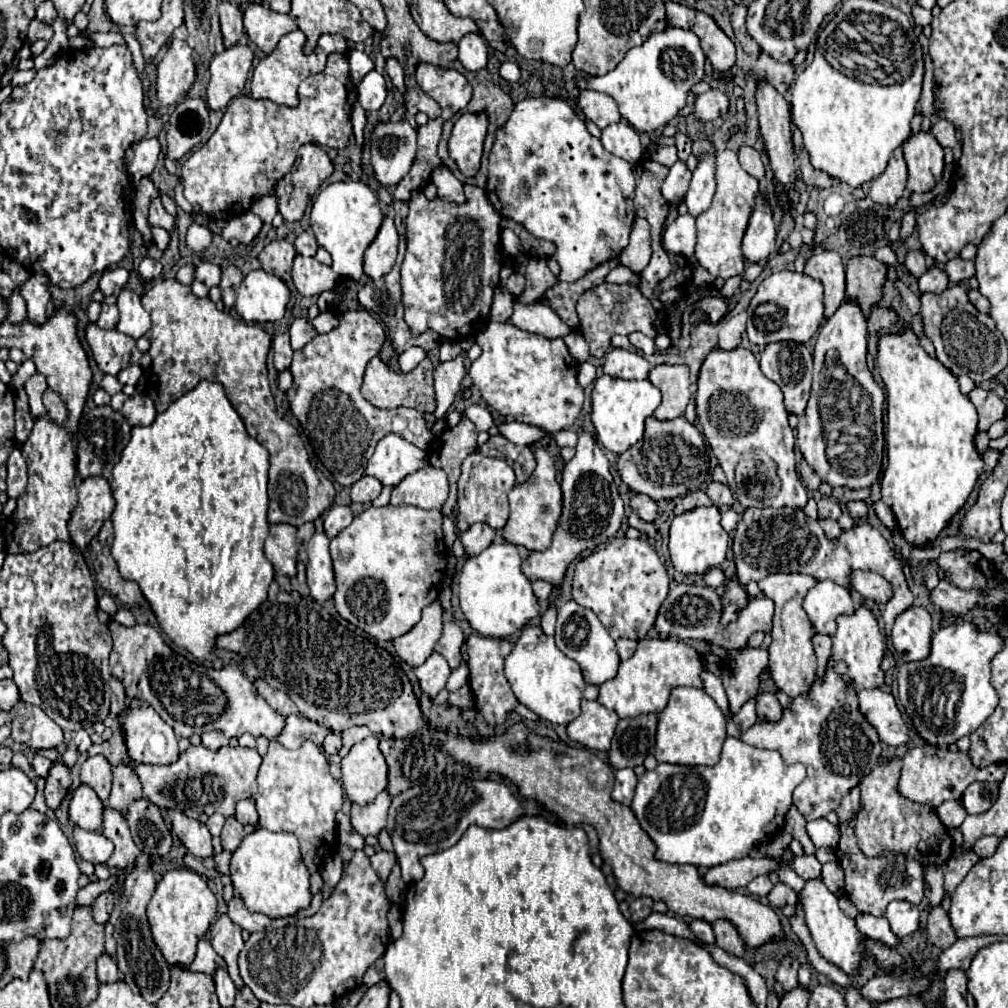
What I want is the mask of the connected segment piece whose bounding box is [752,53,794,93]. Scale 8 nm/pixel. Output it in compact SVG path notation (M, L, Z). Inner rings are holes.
M762 53L756 67L752 69L752 75L756 81L766 79L770 81L780 93L786 93L788 87L794 83L794 67L792 63L778 63L770 55Z

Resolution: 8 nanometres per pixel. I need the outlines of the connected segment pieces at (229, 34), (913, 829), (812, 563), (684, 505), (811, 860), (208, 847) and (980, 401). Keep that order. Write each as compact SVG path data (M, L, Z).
M222 1L218 5L218 13L220 13L220 29L222 29L222 37L224 37L224 47L230 49L244 37L242 13L236 5L232 5L228 1Z
M892 759L874 767L862 781L860 781L860 795L862 795L862 811L858 813L856 823L856 837L860 849L868 857L878 857L882 853L910 853L910 857L922 861L922 865L944 865L952 855L952 837L948 835L946 827L938 819L936 811L928 805L914 803L902 797L896 791L898 777L900 777L900 759Z
M746 509L734 531L732 551L736 561L736 577L742 585L748 585L750 581L762 581L770 573L806 573L816 581L832 579L842 587L850 587L852 569L874 571L882 575L894 585L894 591L900 591L902 585L906 585L902 563L896 559L896 551L870 523L856 523L836 541L828 541L820 523L806 517L802 509Z
M696 489L684 497L678 497L676 499L676 507L674 507L674 513L684 513L686 509L694 509L698 505L712 505L712 501L706 497L706 493L702 489Z
M802 855L794 859L792 869L802 877L802 879L814 879L820 877L822 873L822 863L814 855Z
M168 809L168 817L172 821L174 833L178 835L178 839L184 843L184 847L192 855L196 855L196 857L214 855L212 835L204 823L200 823L198 819L192 819L192 817L184 815L182 811L176 811L176 809Z
M976 387L968 393L968 397L970 397L970 401L974 403L974 407L978 409L978 415L980 415L978 431L986 431L994 421L1002 419L1004 413L1006 413L1006 405L992 391L984 391L984 389Z

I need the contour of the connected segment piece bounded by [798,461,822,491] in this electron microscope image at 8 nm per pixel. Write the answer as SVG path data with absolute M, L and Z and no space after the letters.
M802 461L798 465L798 473L800 473L800 479L808 491L816 491L820 487L820 483L822 483L820 477L814 473L814 469L810 469L810 465L806 465L806 461Z

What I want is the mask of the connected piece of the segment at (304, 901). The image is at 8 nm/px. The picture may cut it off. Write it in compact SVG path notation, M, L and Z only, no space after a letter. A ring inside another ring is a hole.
M258 827L254 833L246 835L238 849L232 853L230 859L230 879L234 885L234 897L240 897L244 905L252 913L262 913L272 919L276 917L288 917L298 913L300 909L306 909L310 905L310 875L306 865L302 863L300 851L298 851L298 839L292 833L274 833L268 829Z

